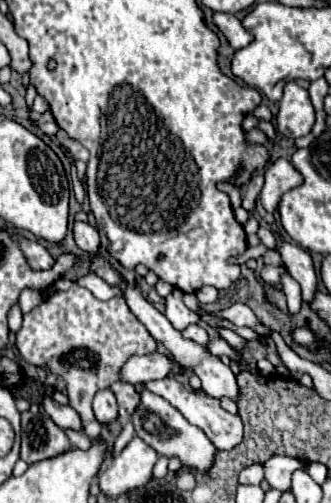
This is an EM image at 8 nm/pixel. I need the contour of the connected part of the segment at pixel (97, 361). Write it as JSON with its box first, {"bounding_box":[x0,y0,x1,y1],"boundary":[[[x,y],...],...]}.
{"bounding_box":[16,282,156,422],"boundary":[[[74,282],[72,288],[54,292],[40,306],[24,314],[22,328],[16,332],[16,348],[28,364],[34,364],[34,352],[52,352],[48,370],[64,378],[70,406],[80,414],[82,422],[92,422],[96,420],[92,412],[94,394],[118,382],[118,370],[126,358],[156,352],[156,340],[146,326],[130,314],[122,296],[102,302],[90,290]]]}

